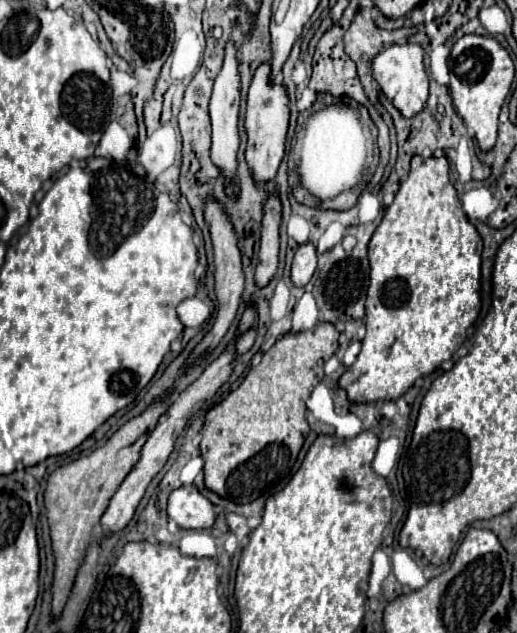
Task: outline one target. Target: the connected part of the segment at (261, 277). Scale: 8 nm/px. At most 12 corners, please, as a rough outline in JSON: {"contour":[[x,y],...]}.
{"contour":[[268,199],[256,285],[266,287],[278,269],[280,201]]}

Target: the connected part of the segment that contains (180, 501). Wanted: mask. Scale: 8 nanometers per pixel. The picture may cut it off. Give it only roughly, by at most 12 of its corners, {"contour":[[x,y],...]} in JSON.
{"contour":[[184,485],[168,497],[180,529],[210,529],[214,505]]}

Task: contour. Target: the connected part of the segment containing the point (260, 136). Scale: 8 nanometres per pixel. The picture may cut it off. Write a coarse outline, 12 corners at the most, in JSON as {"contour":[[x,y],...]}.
{"contour":[[256,69],[246,109],[246,163],[256,185],[284,157],[288,97]]}

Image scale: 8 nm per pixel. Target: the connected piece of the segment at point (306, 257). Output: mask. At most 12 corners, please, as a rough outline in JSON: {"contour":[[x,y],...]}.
{"contour":[[298,247],[292,261],[292,283],[304,287],[316,271],[316,247]]}

